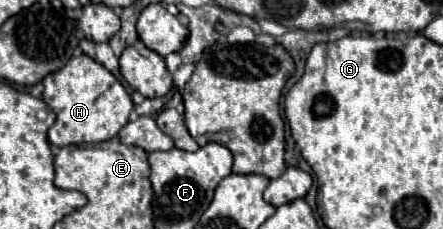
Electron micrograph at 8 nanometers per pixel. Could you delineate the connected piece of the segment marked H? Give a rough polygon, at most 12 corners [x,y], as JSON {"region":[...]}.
{"region":[[101,63],[43,79],[57,147],[113,139],[133,101]]}

